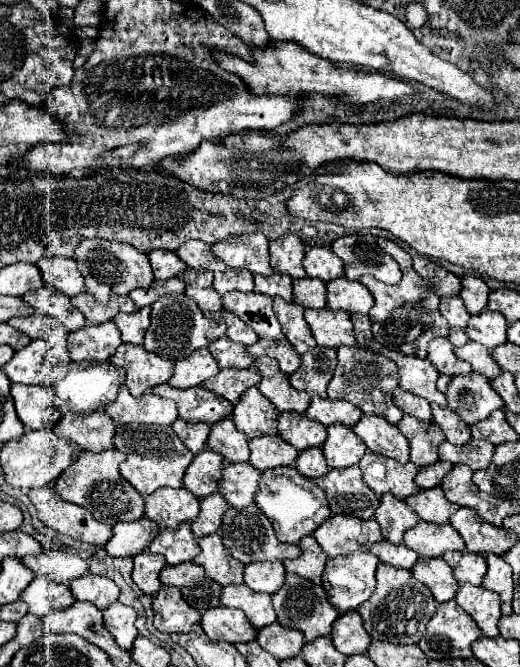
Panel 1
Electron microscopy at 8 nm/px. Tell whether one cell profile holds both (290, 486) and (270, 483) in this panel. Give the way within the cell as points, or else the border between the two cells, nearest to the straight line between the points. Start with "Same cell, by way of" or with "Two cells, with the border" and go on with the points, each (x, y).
Same cell, by way of (280, 484)

